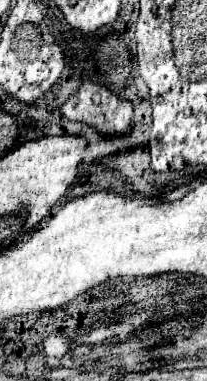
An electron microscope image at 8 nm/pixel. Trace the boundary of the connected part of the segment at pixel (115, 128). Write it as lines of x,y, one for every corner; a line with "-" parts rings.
85,82
61,106
67,120
89,124
101,134
129,136
133,124
133,106
129,100
117,98
111,90
97,82

